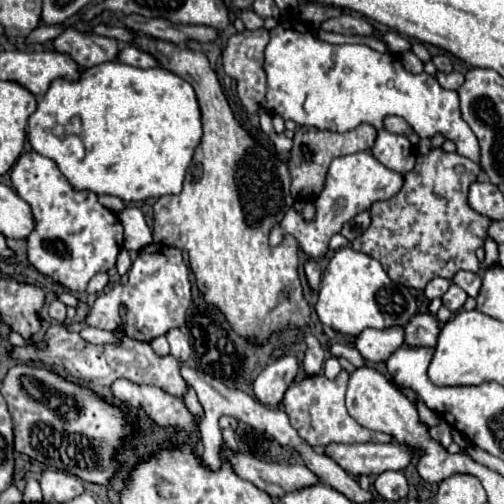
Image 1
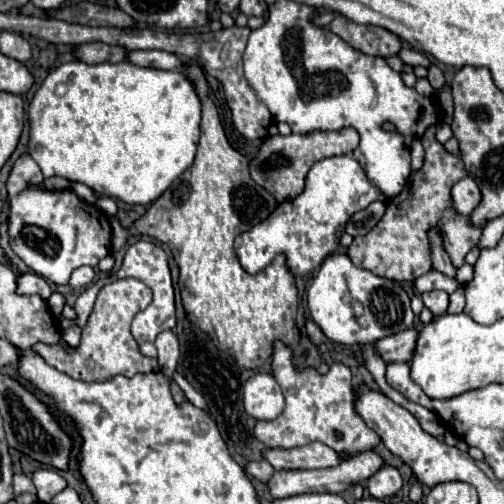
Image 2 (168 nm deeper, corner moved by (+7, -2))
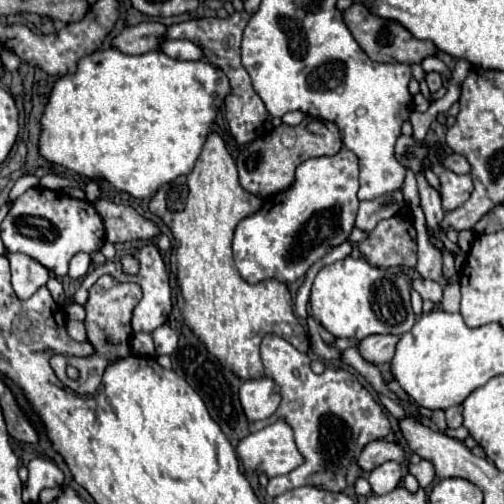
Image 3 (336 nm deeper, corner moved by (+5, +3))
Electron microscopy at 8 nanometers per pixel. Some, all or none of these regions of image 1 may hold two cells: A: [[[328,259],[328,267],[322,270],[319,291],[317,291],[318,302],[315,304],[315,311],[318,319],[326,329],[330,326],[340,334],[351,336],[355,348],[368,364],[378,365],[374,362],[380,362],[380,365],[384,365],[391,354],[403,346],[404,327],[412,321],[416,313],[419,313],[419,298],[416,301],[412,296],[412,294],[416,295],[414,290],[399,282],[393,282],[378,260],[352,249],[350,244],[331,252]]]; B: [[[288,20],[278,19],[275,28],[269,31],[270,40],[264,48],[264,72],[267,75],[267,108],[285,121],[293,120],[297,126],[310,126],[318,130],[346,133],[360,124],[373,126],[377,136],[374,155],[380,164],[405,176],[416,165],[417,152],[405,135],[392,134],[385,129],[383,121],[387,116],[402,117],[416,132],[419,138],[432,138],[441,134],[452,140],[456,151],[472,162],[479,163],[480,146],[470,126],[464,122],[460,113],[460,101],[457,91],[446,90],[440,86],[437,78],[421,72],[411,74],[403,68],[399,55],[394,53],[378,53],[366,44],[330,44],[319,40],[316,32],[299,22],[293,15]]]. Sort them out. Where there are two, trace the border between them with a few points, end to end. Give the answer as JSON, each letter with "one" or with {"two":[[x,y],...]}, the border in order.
{"A":{"two":[[403,327],[400,325],[383,329],[367,327],[353,339]]},"B":"one"}

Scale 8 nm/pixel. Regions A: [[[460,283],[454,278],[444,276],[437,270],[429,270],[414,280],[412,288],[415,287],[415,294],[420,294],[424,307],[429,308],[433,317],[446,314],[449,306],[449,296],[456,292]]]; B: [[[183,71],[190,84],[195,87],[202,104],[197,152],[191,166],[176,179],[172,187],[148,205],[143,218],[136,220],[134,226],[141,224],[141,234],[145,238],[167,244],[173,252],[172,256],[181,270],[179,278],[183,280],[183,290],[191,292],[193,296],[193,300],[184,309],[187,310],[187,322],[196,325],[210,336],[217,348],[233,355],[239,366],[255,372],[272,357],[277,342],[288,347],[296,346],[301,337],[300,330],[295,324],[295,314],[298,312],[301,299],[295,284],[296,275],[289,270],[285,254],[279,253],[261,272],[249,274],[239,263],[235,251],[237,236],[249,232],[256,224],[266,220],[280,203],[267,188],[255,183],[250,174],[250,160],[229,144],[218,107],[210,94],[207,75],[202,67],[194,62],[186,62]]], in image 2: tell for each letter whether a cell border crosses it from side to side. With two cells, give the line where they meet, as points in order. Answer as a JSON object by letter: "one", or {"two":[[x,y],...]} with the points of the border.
{"A":{"two":[[449,294],[444,290],[436,289],[425,291],[420,295]]},"B":"one"}

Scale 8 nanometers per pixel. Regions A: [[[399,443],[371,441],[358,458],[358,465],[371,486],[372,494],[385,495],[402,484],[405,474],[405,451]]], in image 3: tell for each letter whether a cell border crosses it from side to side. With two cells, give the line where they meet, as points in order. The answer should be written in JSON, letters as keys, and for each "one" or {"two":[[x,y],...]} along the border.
{"A":{"two":[[403,465],[394,460],[386,460],[378,464],[367,475]]}}

